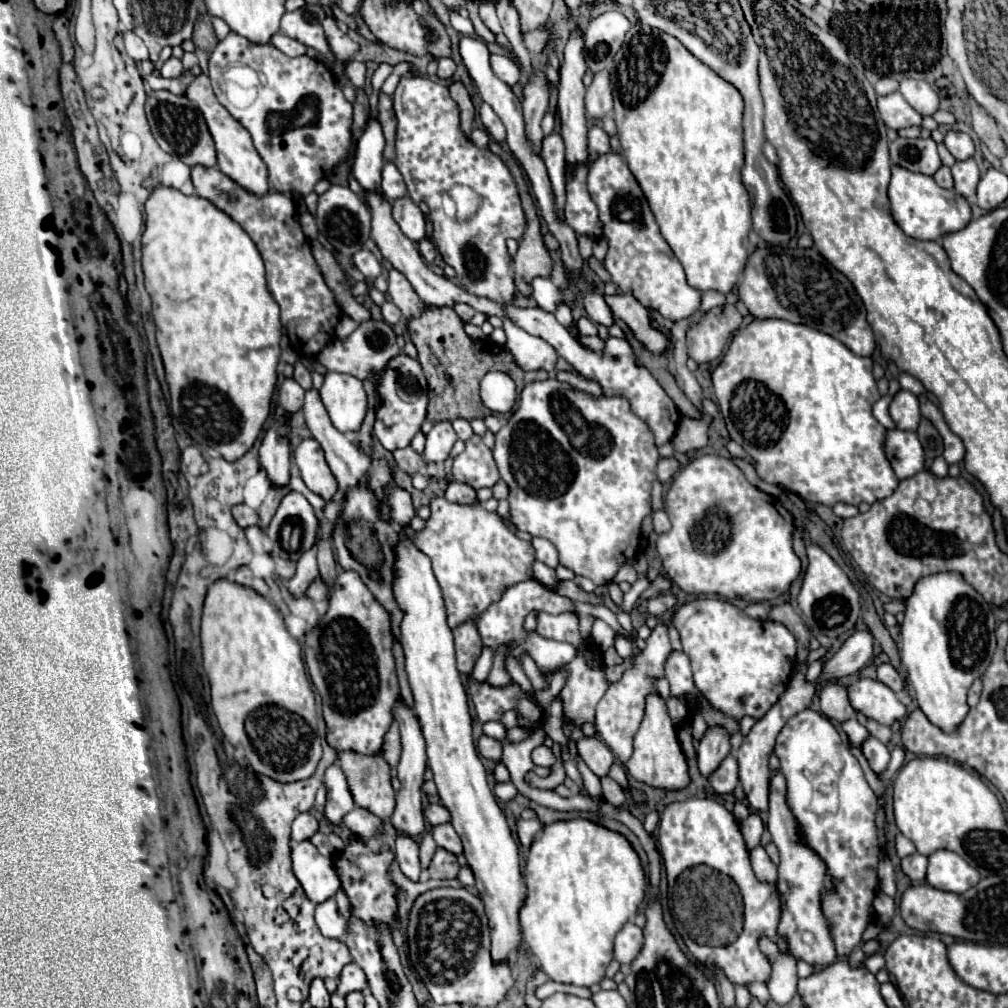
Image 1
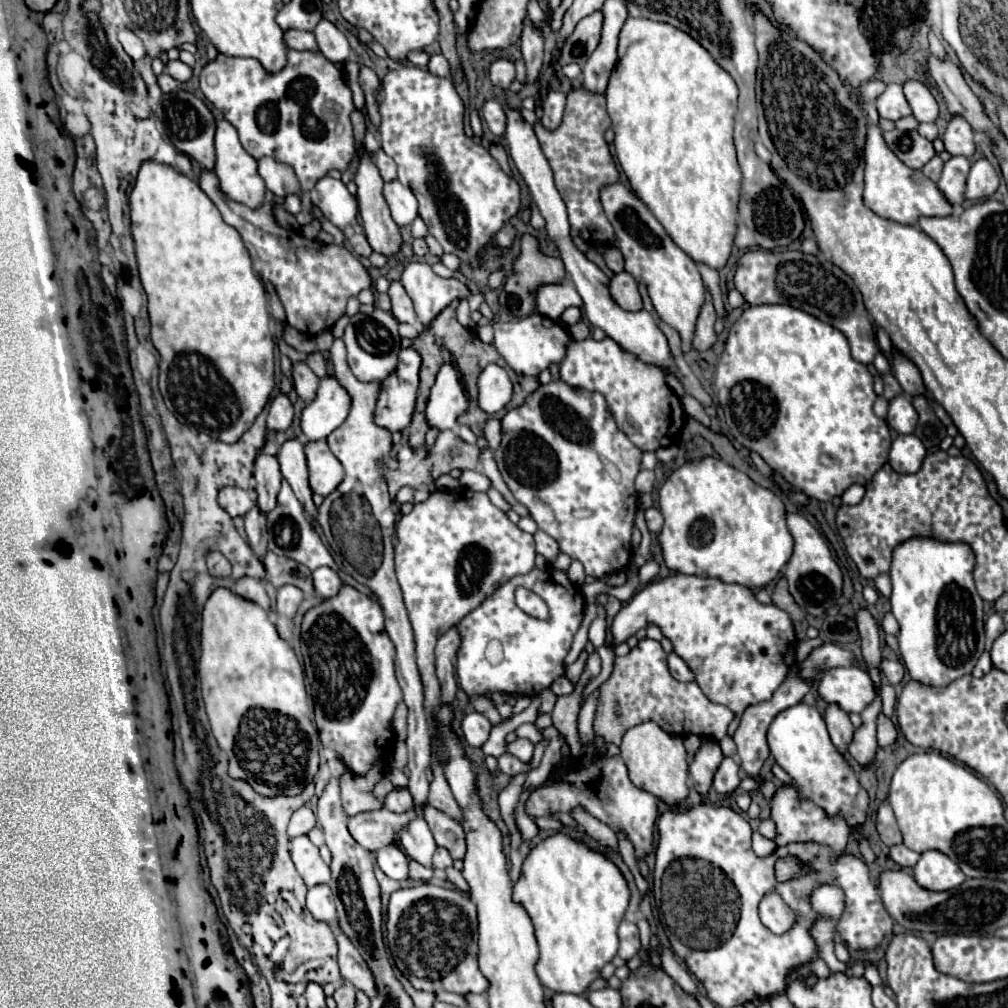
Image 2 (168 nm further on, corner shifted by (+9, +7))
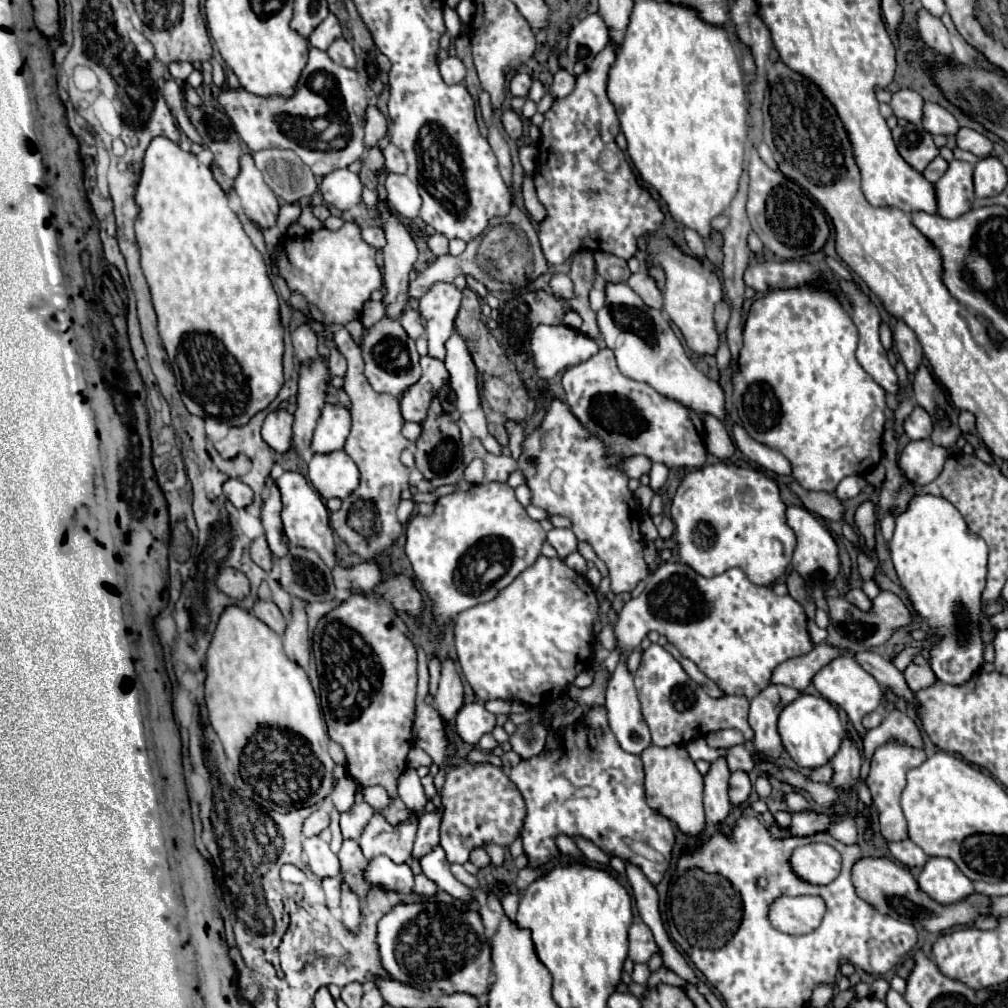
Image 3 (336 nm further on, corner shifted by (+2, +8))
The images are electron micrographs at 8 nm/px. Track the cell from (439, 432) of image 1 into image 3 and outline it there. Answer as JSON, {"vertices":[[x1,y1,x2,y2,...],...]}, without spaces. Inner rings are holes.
{"vertices":[[453,332,445,344,445,368,451,374,451,388,455,390,455,410,469,412,479,406,479,388,477,388,477,366,467,350,459,332]]}

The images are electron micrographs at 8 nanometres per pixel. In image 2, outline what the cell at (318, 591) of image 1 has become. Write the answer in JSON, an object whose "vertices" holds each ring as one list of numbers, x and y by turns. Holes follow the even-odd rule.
{"vertices":[[318,567,316,571,312,571,312,581,314,581,316,593,324,599,334,597,338,593,338,589,342,587,340,577,330,567]]}

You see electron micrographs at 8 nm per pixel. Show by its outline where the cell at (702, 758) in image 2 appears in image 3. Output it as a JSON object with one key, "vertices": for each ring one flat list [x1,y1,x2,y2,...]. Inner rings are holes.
{"vertices":[[721,756,711,764,711,770,705,776,705,814,707,820,713,822,715,826,719,826,731,812,731,802,727,796,729,790,729,768,727,768,727,760]]}

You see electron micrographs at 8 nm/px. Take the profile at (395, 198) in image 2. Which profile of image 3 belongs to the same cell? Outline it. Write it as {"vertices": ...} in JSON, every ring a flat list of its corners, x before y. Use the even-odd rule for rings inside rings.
{"vertices":[[387,172,385,190,389,194,389,204,397,210,397,214,405,220,415,220,421,208,421,196,417,192,415,182,411,182,405,174]]}

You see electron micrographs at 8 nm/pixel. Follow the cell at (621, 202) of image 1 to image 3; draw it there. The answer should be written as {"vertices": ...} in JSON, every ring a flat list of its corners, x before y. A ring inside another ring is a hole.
{"vertices":[[657,234,647,236,647,240,649,240,649,248,647,248,649,264,661,264,663,270,665,270,665,276,667,276,663,310,679,326,687,346,693,352,715,356,719,342,721,342,719,340,721,336,715,330,715,320,713,320,715,304,723,298,723,288,721,288,719,278,711,270,707,270,699,260,683,254,681,248,675,242,665,240]]}

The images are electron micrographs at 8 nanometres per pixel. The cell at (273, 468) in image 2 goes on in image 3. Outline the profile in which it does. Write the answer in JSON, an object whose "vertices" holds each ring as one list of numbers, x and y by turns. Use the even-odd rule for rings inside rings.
{"vertices":[[271,486,269,498,263,502,261,520,265,528,265,540,271,550,273,560,283,558,287,554,287,538,283,538,283,522,281,522,281,498,277,486]]}

